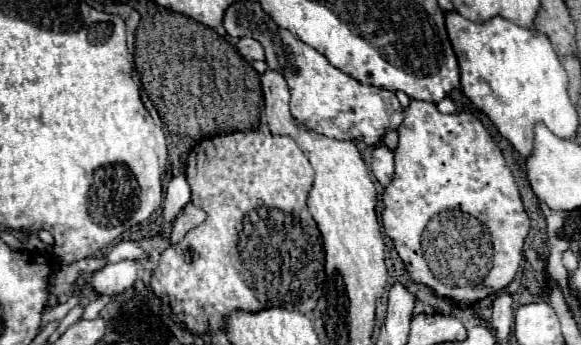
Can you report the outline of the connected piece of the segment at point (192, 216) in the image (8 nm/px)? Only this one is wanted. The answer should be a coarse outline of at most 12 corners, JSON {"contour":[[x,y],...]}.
{"contour":[[185,204],[173,222],[171,242],[181,242],[205,220],[201,208]]}

